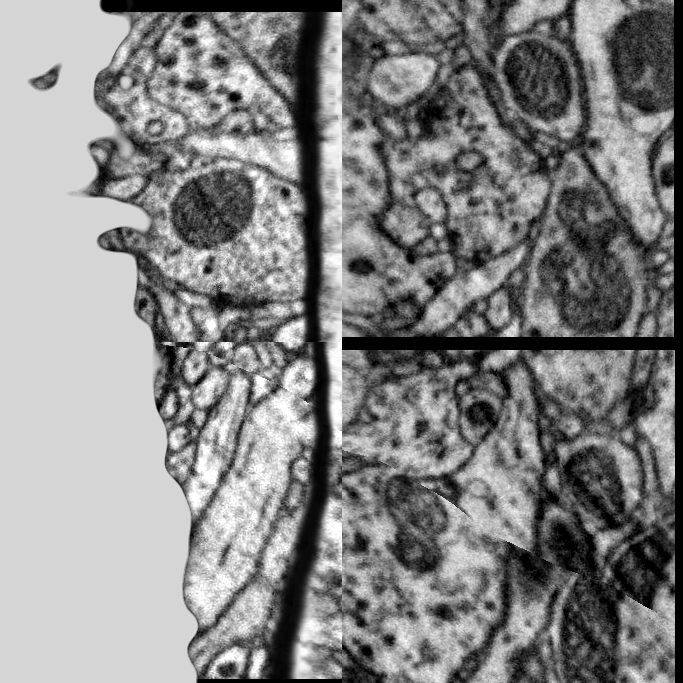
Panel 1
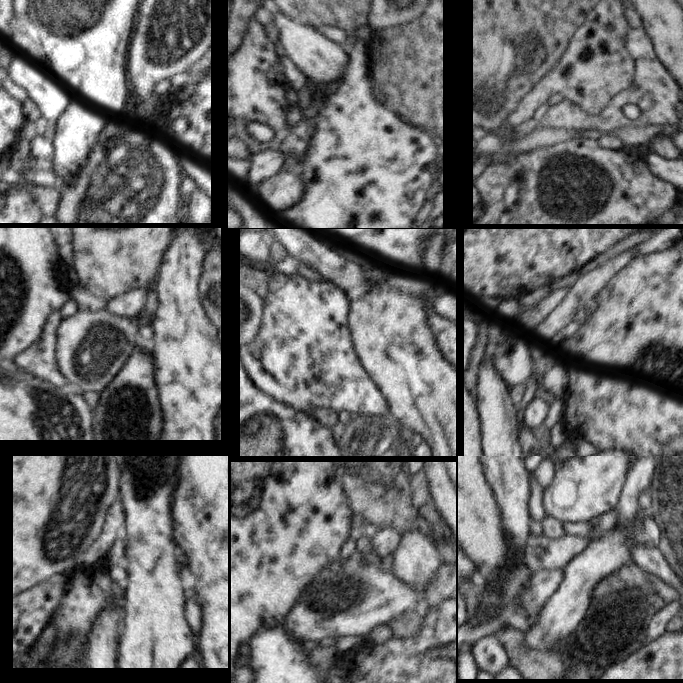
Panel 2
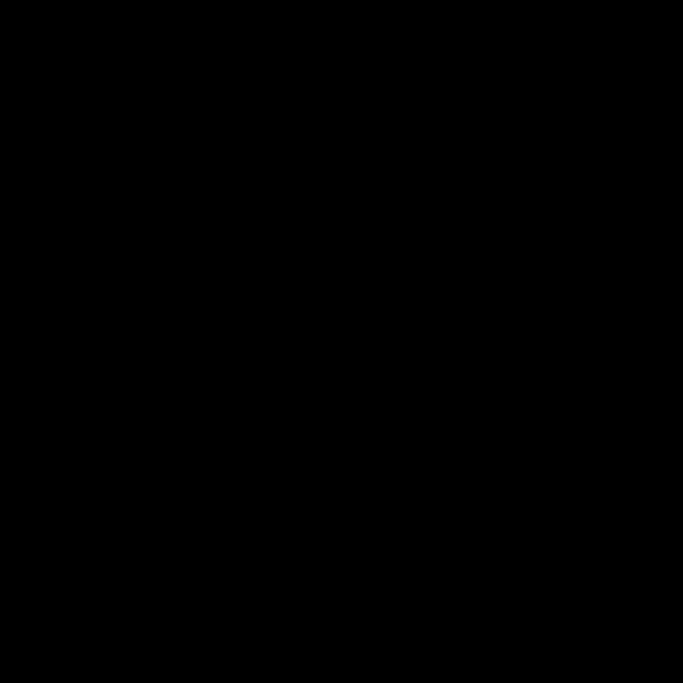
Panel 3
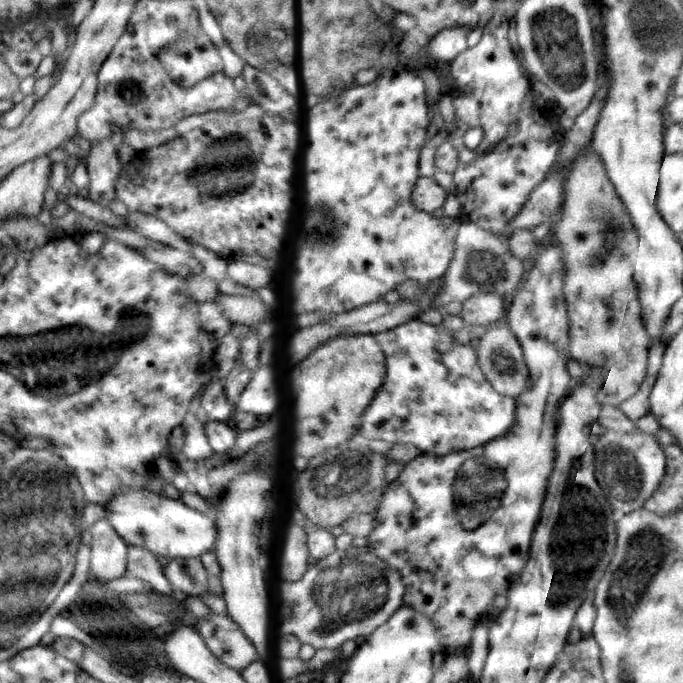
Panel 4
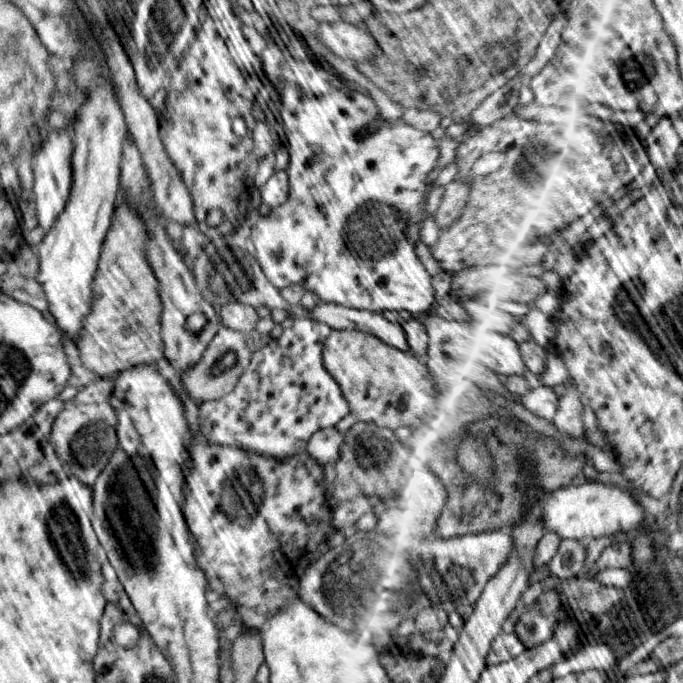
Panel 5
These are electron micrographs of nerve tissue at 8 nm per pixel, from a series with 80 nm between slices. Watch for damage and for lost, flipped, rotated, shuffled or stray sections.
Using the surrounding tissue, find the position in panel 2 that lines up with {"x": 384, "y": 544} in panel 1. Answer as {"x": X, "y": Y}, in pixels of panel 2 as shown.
{"x": 271, "y": 501}

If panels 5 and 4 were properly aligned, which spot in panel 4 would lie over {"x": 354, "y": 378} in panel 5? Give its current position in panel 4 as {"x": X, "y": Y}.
{"x": 352, "y": 397}

